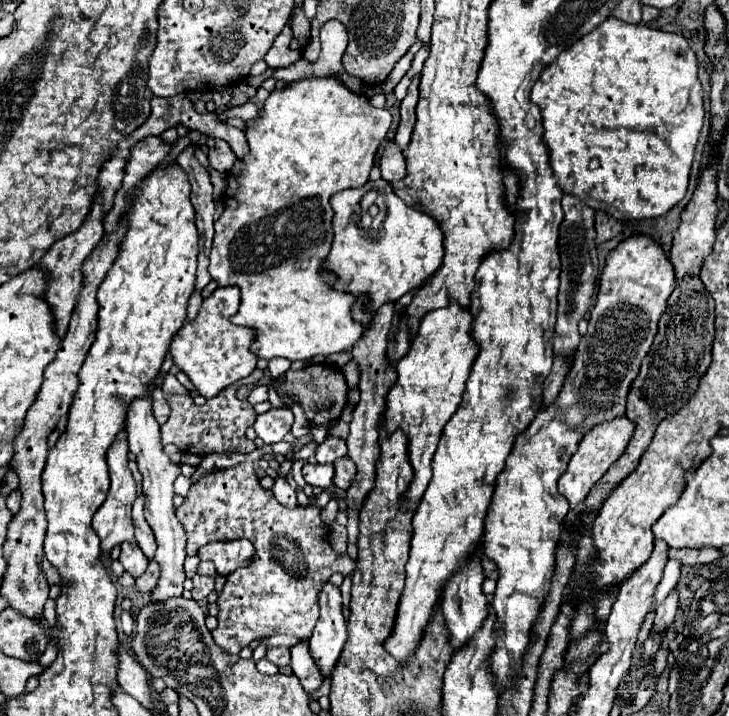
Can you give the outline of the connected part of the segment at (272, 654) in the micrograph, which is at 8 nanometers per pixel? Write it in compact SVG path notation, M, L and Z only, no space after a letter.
M267 648L267 656L265 656L269 662L277 664L279 668L287 666L289 664L289 648Z

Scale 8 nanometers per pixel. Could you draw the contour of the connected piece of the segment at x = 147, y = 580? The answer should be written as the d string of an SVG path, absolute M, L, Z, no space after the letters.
M151 560L145 576L141 576L137 580L137 590L139 592L149 592L149 590L153 590L157 586L157 580L159 580L159 564L155 560Z

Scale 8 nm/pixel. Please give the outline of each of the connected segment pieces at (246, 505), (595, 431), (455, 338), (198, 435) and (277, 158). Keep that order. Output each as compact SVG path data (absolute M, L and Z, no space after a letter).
M231 468L219 472L217 480L197 482L191 486L185 502L177 508L177 520L183 524L187 534L187 554L193 556L199 546L213 542L213 540L235 540L235 538L249 538L255 546L255 556L248 566L237 572L231 572L227 578L227 586L219 594L219 626L213 630L213 640L229 654L239 654L247 644L257 638L273 636L273 634L287 634L297 638L309 638L317 618L319 618L319 604L317 594L321 586L335 574L341 572L349 576L355 570L355 562L345 554L339 556L333 552L329 544L329 528L321 522L320 508L315 506L314 496L310 497L309 506L298 506L297 510L287 510L277 502L273 490L261 486L259 476L251 468Z
M617 416L601 426L593 426L577 446L577 452L571 456L567 472L559 478L559 492L569 500L571 510L579 508L581 502L587 498L589 490L597 484L597 480L609 470L613 462L621 458L621 452L625 452L625 444L629 444L629 436L633 436L633 420L627 416Z
M455 300L445 310L431 310L421 318L419 330L411 340L411 350L397 362L397 382L385 398L383 430L403 430L409 446L409 460L415 470L413 482L403 494L407 510L415 512L431 476L431 458L437 448L441 428L445 420L453 416L457 404L461 404L461 392L465 392L465 376L469 376L469 364L477 356L477 344L469 336L469 308L461 308Z
M239 380L230 385L225 392L219 392L217 396L213 396L213 400L207 400L203 406L195 406L191 398L183 398L183 396L169 398L171 416L161 426L163 446L175 444L181 452L189 452L189 454L213 454L213 452L249 454L253 452L257 446L255 442L249 442L245 438L245 430L253 426L257 414L249 402L243 402L235 396L235 392L241 385L242 380Z
M327 76L327 78L303 78L303 80L295 80L291 84L287 84L281 90L273 90L269 94L269 98L265 100L263 106L263 116L253 122L247 128L247 142L249 142L249 154L241 160L235 162L233 170L229 170L227 176L227 192L225 192L225 212L221 214L221 218L215 222L215 240L213 240L213 248L211 248L211 264L209 264L209 274L213 276L213 280L219 282L219 286L239 286L241 288L241 308L239 312L231 318L233 324L241 324L241 326L251 326L257 330L257 338L251 344L251 352L255 352L259 358L271 360L277 356L283 356L291 362L295 360L311 360L315 356L331 356L337 352L349 352L353 348L353 344L361 338L365 326L357 324L357 320L351 318L351 306L361 304L365 310L369 310L369 298L361 298L361 294L347 294L341 290L335 290L335 282L337 276L329 270L323 270L323 262L329 256L331 244L333 244L333 208L329 204L329 198L335 192L347 190L347 188L361 188L367 180L369 180L369 172L375 166L375 156L377 150L381 146L381 142L385 140L389 128L391 128L393 116L387 108L375 108L369 104L369 96L365 94L365 86L361 86L361 92L353 92L349 90L339 76Z

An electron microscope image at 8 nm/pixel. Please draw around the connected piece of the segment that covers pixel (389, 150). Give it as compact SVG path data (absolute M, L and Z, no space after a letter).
M389 144L381 156L379 168L381 168L381 176L385 180L389 180L389 182L403 180L405 172L407 172L407 162L405 162L403 152L399 152L399 148L395 144Z

